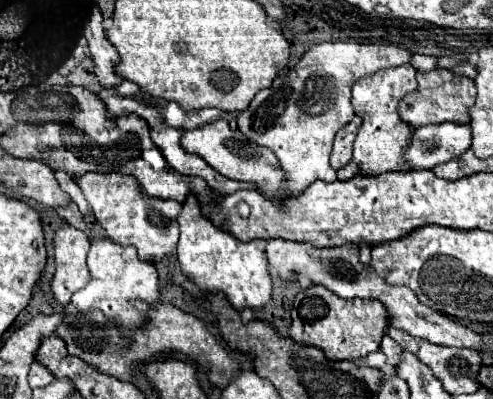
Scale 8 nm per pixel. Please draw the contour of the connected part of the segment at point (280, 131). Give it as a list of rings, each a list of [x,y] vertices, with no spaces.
[[[325,42],[325,44],[317,44],[311,50],[307,50],[303,54],[303,58],[299,60],[299,64],[289,72],[283,74],[279,78],[275,78],[275,82],[271,84],[271,88],[261,90],[249,104],[247,110],[243,110],[237,116],[237,124],[239,130],[251,138],[253,142],[267,146],[275,152],[275,156],[281,162],[283,172],[287,174],[287,188],[289,192],[301,194],[307,186],[311,186],[315,180],[323,180],[323,182],[335,182],[337,180],[337,172],[331,168],[329,164],[329,154],[333,148],[333,138],[335,134],[347,124],[351,122],[351,118],[355,116],[353,106],[351,106],[351,88],[353,82],[359,78],[365,78],[369,74],[375,74],[377,70],[383,68],[395,68],[395,66],[403,66],[411,60],[411,52],[403,50],[399,46],[393,44],[359,44],[359,42]]]

